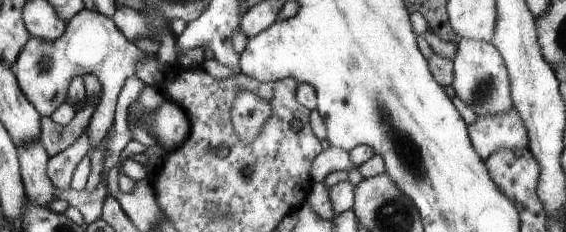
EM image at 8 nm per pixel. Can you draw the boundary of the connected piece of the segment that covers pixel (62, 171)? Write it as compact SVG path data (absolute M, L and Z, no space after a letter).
M87 131L71 147L61 151L59 155L49 157L49 161L47 161L49 181L59 189L69 189L75 167L79 167L79 163L81 163L81 159L85 159L85 155L91 155L89 143L87 143Z

